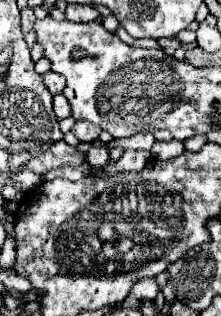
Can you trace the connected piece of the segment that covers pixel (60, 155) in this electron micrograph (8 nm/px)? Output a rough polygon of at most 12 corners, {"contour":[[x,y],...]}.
{"contour":[[64,140],[52,144],[20,170],[38,176],[64,164],[78,166],[86,160]]}

